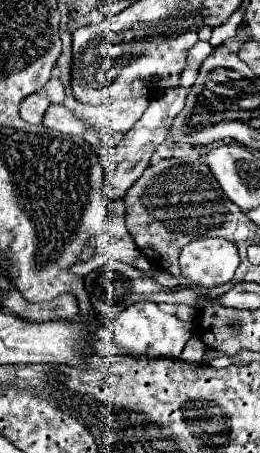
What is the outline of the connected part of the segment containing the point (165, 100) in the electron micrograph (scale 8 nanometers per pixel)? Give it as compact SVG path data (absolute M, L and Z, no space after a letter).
M198 42L198 44L190 50L190 54L188 54L188 68L182 72L182 78L180 78L182 86L160 92L160 96L150 102L150 106L146 108L144 116L132 126L132 130L126 132L124 140L114 148L114 164L116 164L116 166L112 166L112 170L106 172L106 180L104 180L104 186L102 186L102 196L104 196L106 202L122 200L122 198L126 196L128 188L138 180L138 176L142 176L142 172L144 172L146 166L150 164L150 154L152 154L152 150L154 150L158 144L164 142L166 132L168 132L172 120L176 118L178 112L182 112L184 100L186 100L186 96L188 96L188 92L190 92L194 80L198 78L198 70L200 70L202 60L204 60L206 56L210 56L210 54L212 54L212 46L210 46L208 42Z

